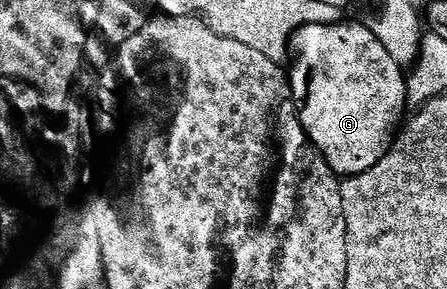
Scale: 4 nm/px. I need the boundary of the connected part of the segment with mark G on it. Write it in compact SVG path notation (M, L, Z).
M361 24L311 25L293 33L288 43L287 75L297 104L297 116L309 141L329 163L338 177L358 176L389 152L399 131L399 125L406 119L407 76L398 57L379 42L372 27Z

